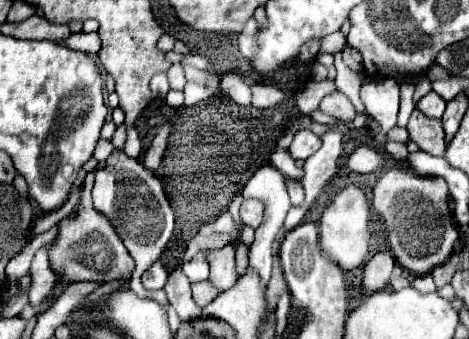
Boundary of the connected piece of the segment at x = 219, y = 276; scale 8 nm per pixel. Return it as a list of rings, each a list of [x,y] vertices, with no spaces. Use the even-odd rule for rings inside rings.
[[[226,244],[222,248],[210,248],[204,250],[206,260],[210,264],[210,276],[208,280],[212,282],[214,288],[218,290],[228,290],[232,284],[238,280],[236,272],[236,244]]]

